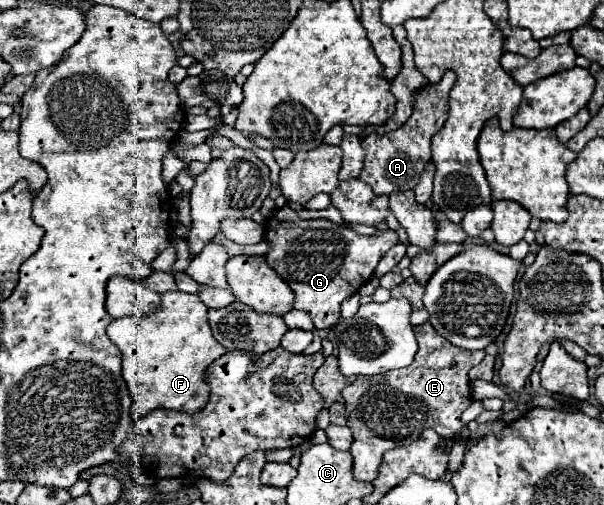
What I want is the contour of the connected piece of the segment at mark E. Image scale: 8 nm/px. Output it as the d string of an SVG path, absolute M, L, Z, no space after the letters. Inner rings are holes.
M430 323L414 327L414 333L419 348L412 365L384 375L358 377L342 391L348 427L354 433L350 453L354 457L354 477L358 481L374 481L382 455L388 449L414 441L422 427L432 427L444 437L452 437L464 427L460 415L472 403L468 371L478 365L486 353L450 345L450 341L438 335ZM380 387L388 387L390 393L382 391Z

